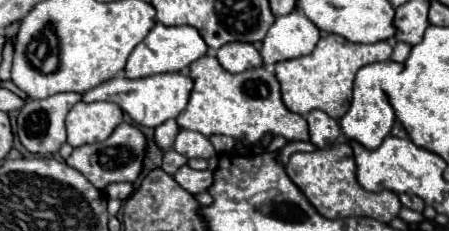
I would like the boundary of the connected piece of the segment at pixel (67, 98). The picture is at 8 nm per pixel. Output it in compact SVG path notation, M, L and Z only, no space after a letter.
M58 93L48 99L28 99L18 115L18 137L22 145L36 155L54 155L66 143L66 113L80 101L80 93Z

